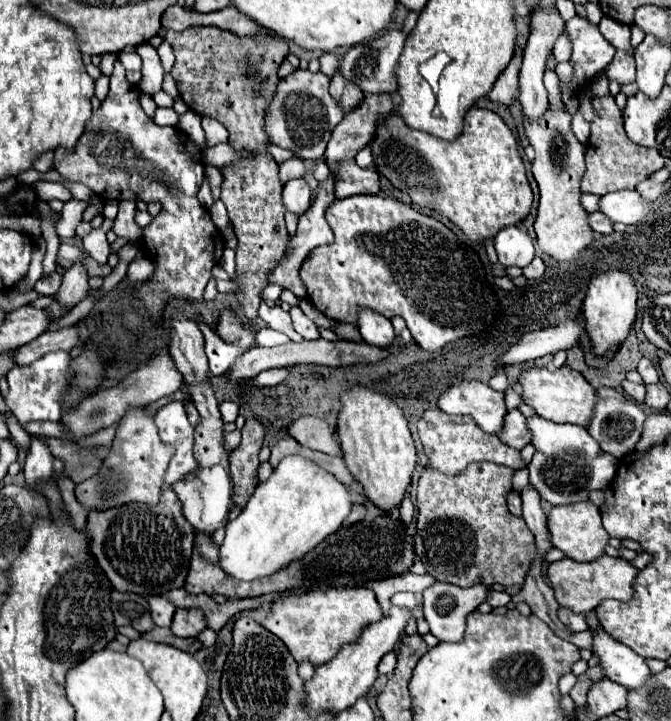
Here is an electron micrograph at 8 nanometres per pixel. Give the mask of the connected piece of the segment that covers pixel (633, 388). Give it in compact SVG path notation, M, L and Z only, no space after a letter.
M623 381L623 391L635 399L635 401L643 401L645 399L645 385L639 385L639 383L631 383L631 381Z

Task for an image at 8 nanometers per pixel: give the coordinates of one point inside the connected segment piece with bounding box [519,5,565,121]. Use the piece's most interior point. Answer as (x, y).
(547, 25)

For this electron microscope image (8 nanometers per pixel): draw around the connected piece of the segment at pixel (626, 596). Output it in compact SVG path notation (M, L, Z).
M601 555L599 559L595 559L595 563L579 563L579 561L571 561L569 557L549 563L547 569L547 577L553 585L555 591L555 599L559 601L561 607L569 607L575 613L589 613L593 609L597 609L597 605L605 599L615 599L615 601L631 601L633 597L633 581L639 575L639 569L633 567L629 561L621 559L621 557L609 557L609 555Z

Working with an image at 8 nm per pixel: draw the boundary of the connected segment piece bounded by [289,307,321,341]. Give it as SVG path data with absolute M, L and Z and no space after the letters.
M291 307L291 319L293 319L293 327L295 327L295 331L303 337L303 339L307 339L307 341L313 341L313 339L319 339L321 335L319 335L319 329L317 329L317 325L299 309L299 307Z

